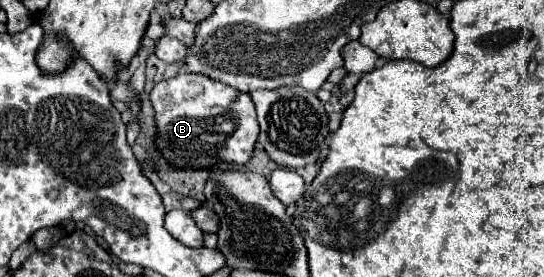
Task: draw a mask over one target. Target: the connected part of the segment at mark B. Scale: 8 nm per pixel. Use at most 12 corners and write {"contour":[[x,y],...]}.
{"contour":[[179,73],[153,87],[171,167],[245,169],[259,139],[247,93]]}

